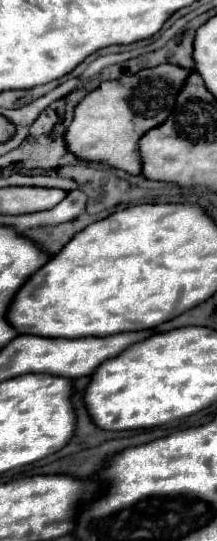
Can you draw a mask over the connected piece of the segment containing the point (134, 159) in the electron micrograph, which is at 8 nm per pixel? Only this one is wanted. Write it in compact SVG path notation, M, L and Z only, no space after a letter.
M162 64L156 68L140 70L134 76L102 82L100 88L86 94L74 110L74 120L64 132L68 152L72 152L78 160L108 164L132 176L140 174L142 162L138 154L138 138L168 118L186 76L188 70L180 66Z

